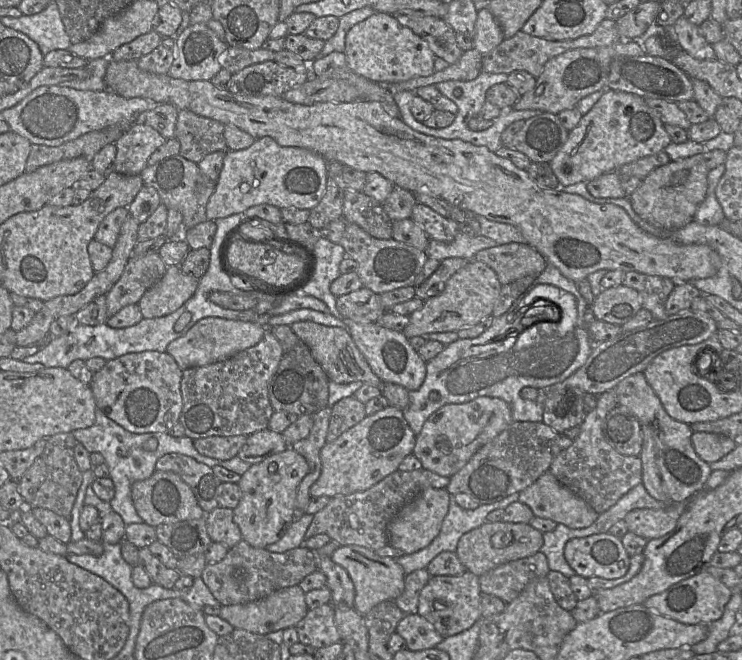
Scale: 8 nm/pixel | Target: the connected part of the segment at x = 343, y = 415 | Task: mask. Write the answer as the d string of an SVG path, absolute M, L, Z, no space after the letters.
M354 395L342 398L332 407L327 442L334 441L366 416L365 404L357 400Z

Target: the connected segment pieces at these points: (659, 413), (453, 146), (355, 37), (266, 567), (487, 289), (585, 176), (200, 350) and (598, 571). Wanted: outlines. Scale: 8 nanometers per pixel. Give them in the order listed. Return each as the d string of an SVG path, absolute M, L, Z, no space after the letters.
M643 372L625 378L615 389L618 404L625 406L641 424L650 426L653 431L656 463L670 503L685 504L706 488L706 482L712 472L710 464L695 452L691 426L673 419L667 413Z
M110 60L106 69L104 81L106 84L106 89L114 92L115 94L125 97L125 98L134 98L141 97L145 98L152 103L159 104L172 104L178 110L189 110L197 115L210 118L216 120L224 125L233 125L239 128L242 131L247 132L251 136L253 136L256 140L262 137L270 137L274 139L280 146L284 147L299 147L305 148L312 152L315 152L322 156L326 161L337 161L343 164L344 166L348 166L357 171L361 172L376 172L388 179L394 187L399 187L404 190L408 190L412 193L422 193L427 194L429 196L441 199L449 203L451 206L456 206L462 209L466 209L474 213L475 215L483 216L490 221L510 224L515 226L520 230L523 237L526 239L526 243L534 248L537 252L539 252L547 262L553 264L558 270L568 279L576 282L579 282L583 279L586 279L589 274L598 271L598 270L621 270L623 272L639 272L647 275L654 276L662 276L668 277L672 279L676 284L678 283L687 283L693 279L701 279L701 278L709 278L716 274L720 264L721 259L718 253L710 246L705 244L689 244L684 245L680 243L676 243L672 240L666 240L658 238L643 229L641 229L626 213L626 211L616 205L613 204L597 204L591 202L580 195L569 194L563 192L560 188L557 190L542 190L536 186L534 181L530 178L529 174L526 170L520 169L516 167L510 160L497 156L494 152L490 151L485 146L476 146L469 142L465 142L460 139L442 139L436 138L433 136L428 136L417 132L406 125L402 119L397 117L392 117L389 115L380 103L374 101L363 101L357 100L354 102L320 102L312 105L302 105L295 104L286 101L281 96L251 96L251 95L240 95L234 94L228 91L226 88L219 88L215 86L210 80L195 80L195 81L187 81L183 79L172 78L168 74L155 74L141 70L137 61L128 60L128 61L114 61Z
M376 12L349 29L344 54L353 72L379 84L403 82L435 72L435 54L428 43L401 25L395 16L383 12Z
M242 539L228 550L224 559L214 564L207 563L201 577L214 598L222 606L229 606L260 600L280 589L298 585L315 571L315 552L304 545L273 553L266 548L254 548Z
M471 260L448 279L439 295L427 299L422 308L411 313L409 323L402 333L410 339L430 333L457 332L476 325L492 315L501 289L502 285L492 268L483 262Z
M606 88L599 101L584 114L579 124L549 162L560 186L589 182L606 173L664 151L672 142L658 113L639 95Z
M206 317L191 326L183 336L169 343L166 352L175 359L182 370L186 370L227 360L256 345L263 338L264 333L265 328L254 322Z
M608 532L569 540L564 547L564 557L576 575L586 579L620 578L630 566L630 555L621 539Z

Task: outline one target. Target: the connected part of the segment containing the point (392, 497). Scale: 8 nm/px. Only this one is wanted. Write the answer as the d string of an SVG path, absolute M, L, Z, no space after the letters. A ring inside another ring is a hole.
M424 468L413 471L397 470L365 491L331 498L328 505L313 515L305 540L315 535L327 534L340 546L355 545L376 551L388 545L388 526L404 506L427 487L446 489L449 481L449 477Z

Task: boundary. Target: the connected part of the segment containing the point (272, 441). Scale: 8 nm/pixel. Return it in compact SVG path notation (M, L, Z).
M269 428L248 435L238 455L240 459L250 465L257 464L266 458L283 452L288 448L281 433Z

